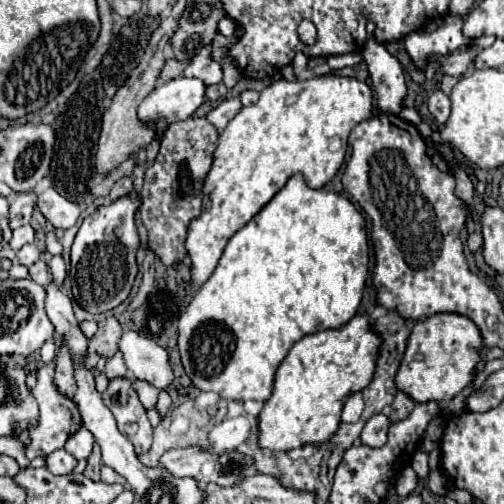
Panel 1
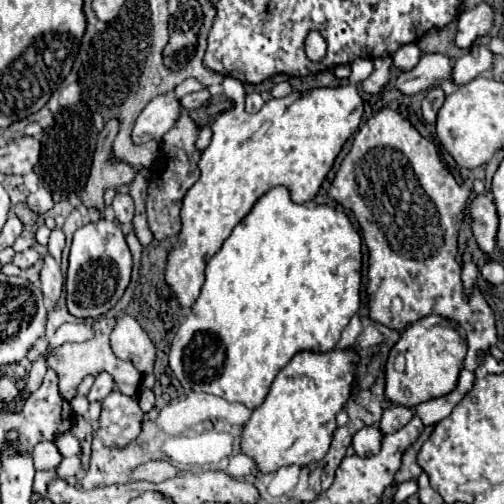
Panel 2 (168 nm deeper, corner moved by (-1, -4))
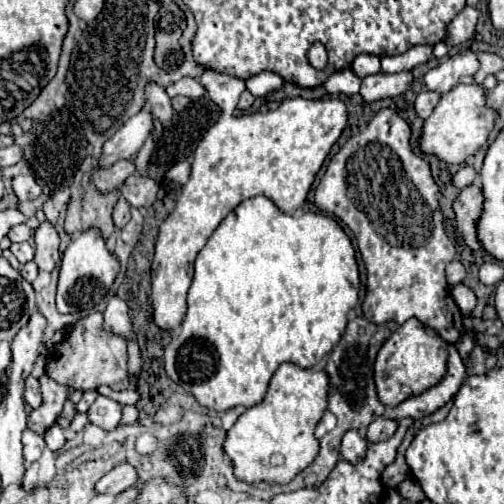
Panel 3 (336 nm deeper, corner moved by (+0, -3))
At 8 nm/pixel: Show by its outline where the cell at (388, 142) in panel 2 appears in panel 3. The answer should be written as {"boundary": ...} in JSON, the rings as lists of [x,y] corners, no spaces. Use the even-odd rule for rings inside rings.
{"boundary":[[[391,108],[379,110],[365,130],[351,136],[345,146],[331,158],[325,176],[321,178],[315,204],[341,218],[357,238],[365,268],[367,268],[367,294],[363,300],[363,314],[369,322],[403,324],[409,318],[419,318],[425,326],[437,330],[449,344],[457,344],[465,334],[461,310],[449,296],[445,266],[455,258],[455,242],[445,232],[445,216],[439,208],[439,186],[431,176],[431,164],[411,150],[411,128]]]}

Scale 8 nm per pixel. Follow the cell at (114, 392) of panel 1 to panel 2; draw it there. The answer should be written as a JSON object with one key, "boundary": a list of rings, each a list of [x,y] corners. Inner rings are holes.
{"boundary":[[[112,391],[102,401],[102,413],[94,429],[94,437],[104,445],[126,445],[138,437],[142,427],[142,411],[138,401]]]}

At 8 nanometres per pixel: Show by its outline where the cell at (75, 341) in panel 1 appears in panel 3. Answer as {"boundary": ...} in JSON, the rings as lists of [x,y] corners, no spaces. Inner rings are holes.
{"boundary":[[[43,222],[35,230],[35,248],[35,264],[39,266],[39,270],[53,272],[59,262],[59,234],[49,222]]]}

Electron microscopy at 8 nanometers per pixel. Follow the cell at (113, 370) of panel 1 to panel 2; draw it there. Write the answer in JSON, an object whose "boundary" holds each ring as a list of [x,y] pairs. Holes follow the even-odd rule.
{"boundary":[[[100,373],[100,375],[96,377],[90,393],[88,393],[88,401],[90,401],[90,403],[92,403],[92,401],[102,401],[112,389],[114,389],[112,377],[110,377],[108,373]]]}

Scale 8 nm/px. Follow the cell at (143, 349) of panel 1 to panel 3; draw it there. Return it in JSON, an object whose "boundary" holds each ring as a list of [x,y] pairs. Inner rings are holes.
{"boundary":[[[113,296],[107,304],[107,310],[105,310],[105,326],[103,326],[107,332],[113,332],[121,338],[125,338],[127,342],[135,340],[135,332],[133,332],[133,324],[131,324],[131,318],[127,314],[127,304]]]}

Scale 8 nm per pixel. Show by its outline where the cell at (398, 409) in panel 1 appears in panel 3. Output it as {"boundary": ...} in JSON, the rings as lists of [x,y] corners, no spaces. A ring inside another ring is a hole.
{"boundary":[[[379,416],[377,420],[371,422],[371,426],[367,428],[367,440],[369,442],[381,442],[387,440],[391,434],[395,434],[397,430],[397,422],[385,416]]]}

